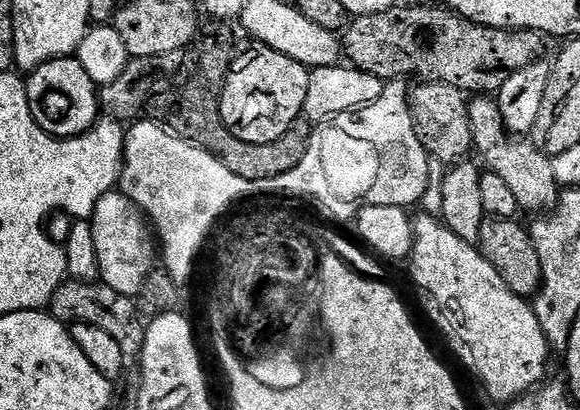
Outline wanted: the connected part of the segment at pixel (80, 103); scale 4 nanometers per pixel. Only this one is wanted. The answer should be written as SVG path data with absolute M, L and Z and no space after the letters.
M73 56L52 60L28 73L25 89L31 114L47 134L62 138L82 136L84 132L92 130L99 119L99 85Z

